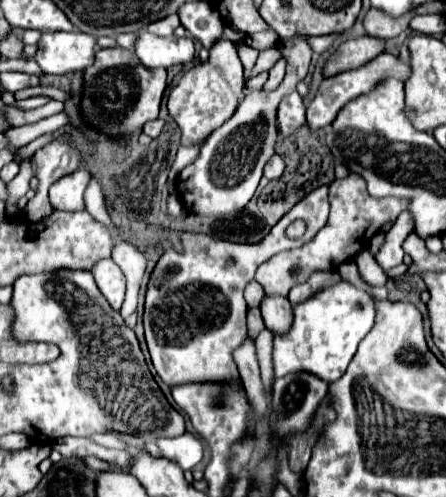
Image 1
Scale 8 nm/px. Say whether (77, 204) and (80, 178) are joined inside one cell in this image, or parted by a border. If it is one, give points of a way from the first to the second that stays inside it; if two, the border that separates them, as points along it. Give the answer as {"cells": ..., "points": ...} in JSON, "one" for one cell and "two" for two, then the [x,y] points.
{"cells":"one","points":[[78,191]]}

